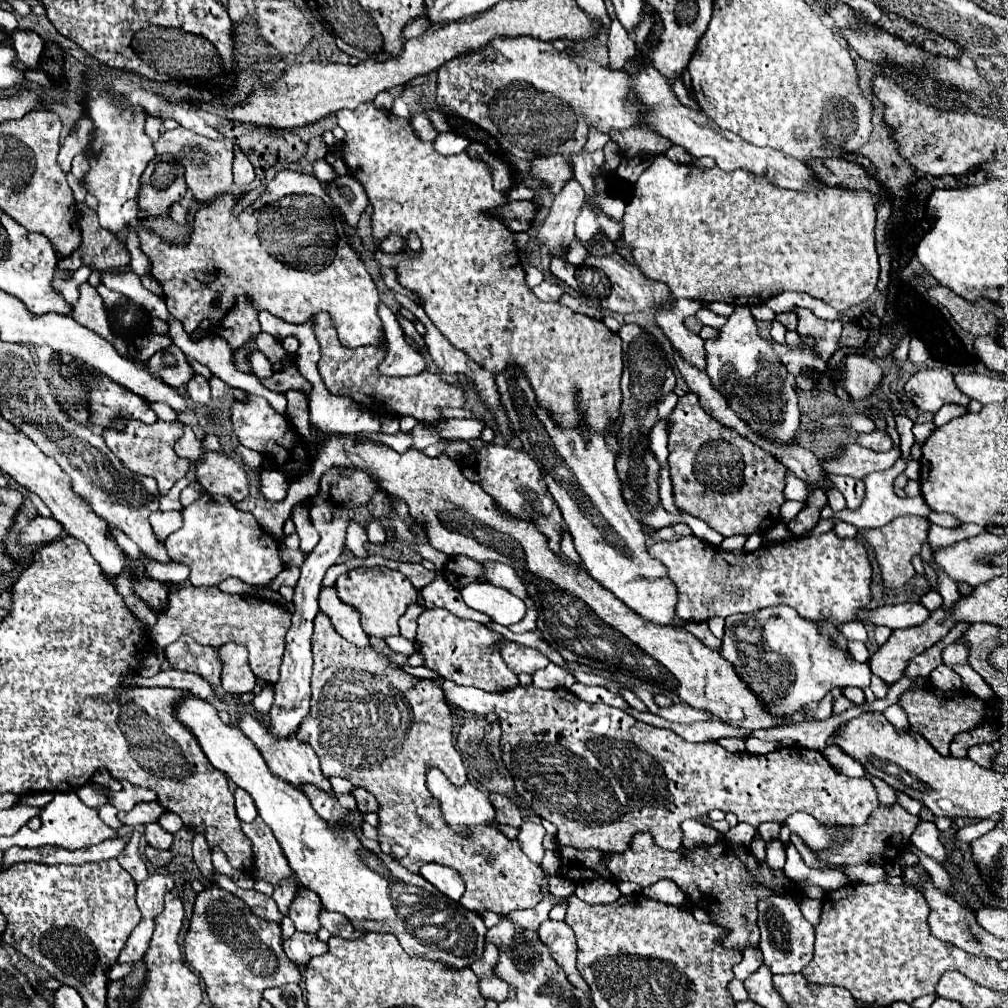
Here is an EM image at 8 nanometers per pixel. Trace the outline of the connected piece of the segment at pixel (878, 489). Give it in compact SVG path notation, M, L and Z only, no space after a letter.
M898 459L896 465L892 469L886 469L886 471L880 471L880 473L870 473L868 477L864 477L864 485L866 485L866 499L862 503L860 509L856 511L850 511L850 509L844 509L840 513L834 513L834 517L830 521L824 521L820 519L820 523L810 531L810 533L824 533L824 531L830 531L834 527L834 523L840 519L840 521L846 521L846 523L852 523L856 525L858 529L874 529L874 527L882 527L882 525L888 525L892 519L900 517L900 515L920 515L920 517L928 517L930 513L930 507L928 503L922 499L922 497L906 497L906 499L900 499L896 493L894 493L894 479L896 475L904 473L904 461Z

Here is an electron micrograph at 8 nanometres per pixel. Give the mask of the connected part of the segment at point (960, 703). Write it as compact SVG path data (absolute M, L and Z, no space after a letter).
M926 685L920 691L902 693L900 703L902 703L902 707L904 707L906 715L908 715L908 721L910 721L912 731L914 733L920 733L940 755L946 757L948 755L948 747L952 743L952 737L956 733L974 729L976 725L980 725L984 721L986 715L1000 713L1000 705L1004 701L1002 699L996 699L994 703L988 703L988 701L982 701L982 699L978 699L976 695L972 695L972 693L964 691L964 689L942 691L942 689L936 689L932 685Z

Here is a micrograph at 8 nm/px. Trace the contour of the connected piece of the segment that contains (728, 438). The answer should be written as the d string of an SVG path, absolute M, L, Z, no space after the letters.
M686 393L678 399L672 415L668 417L668 465L674 483L674 501L684 513L704 519L714 531L722 537L732 535L752 535L752 533L766 533L772 525L780 523L780 507L784 503L782 491L786 485L786 467L772 457L772 453L764 453L764 449L756 449L752 441L740 437L734 429L716 421L710 413L706 413L696 393Z

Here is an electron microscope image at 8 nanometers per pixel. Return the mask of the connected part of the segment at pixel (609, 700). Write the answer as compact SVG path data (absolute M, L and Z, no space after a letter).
M574 683L570 687L570 691L586 703L604 703L604 705L610 705L610 707L616 707L616 709L622 709L622 711L630 709L630 705L620 695L608 691L606 687L588 687L588 685L582 685L582 683Z

